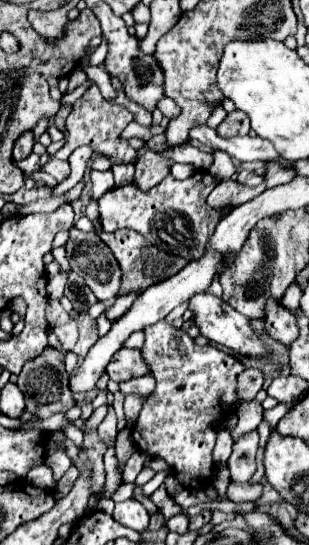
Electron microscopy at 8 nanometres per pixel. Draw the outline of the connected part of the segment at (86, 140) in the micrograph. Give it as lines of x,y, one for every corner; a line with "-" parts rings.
92,84
86,94
74,102
72,106
72,112
70,116
66,118
66,146
62,150
58,150
54,156
50,158
58,158
58,160
68,160
68,156
78,148
78,146
92,146
98,154
104,154
108,158
114,158
114,160
124,160
124,162
134,162
136,158
136,150
128,144
128,140
122,140
120,134
122,130
134,120
132,112
128,112
124,106
118,106
118,104
110,104
102,98
100,90
96,84

